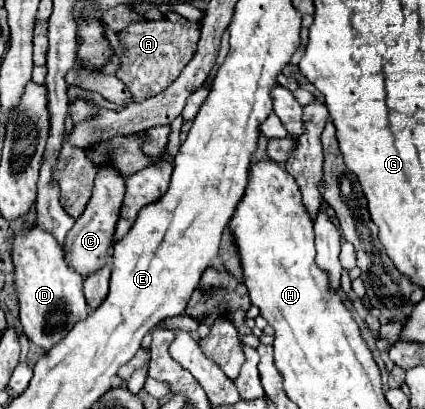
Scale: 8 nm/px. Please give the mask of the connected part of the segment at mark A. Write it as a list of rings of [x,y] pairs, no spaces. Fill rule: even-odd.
[[[168,19],[134,23],[126,31],[122,31],[120,41],[124,41],[128,51],[120,57],[122,65],[116,77],[122,79],[122,83],[130,89],[132,101],[140,103],[148,97],[154,97],[160,91],[164,91],[172,81],[176,81],[176,77],[194,57],[198,47],[198,37],[200,37],[198,23],[172,23]],[[128,67],[138,67],[138,69],[128,71]]]

